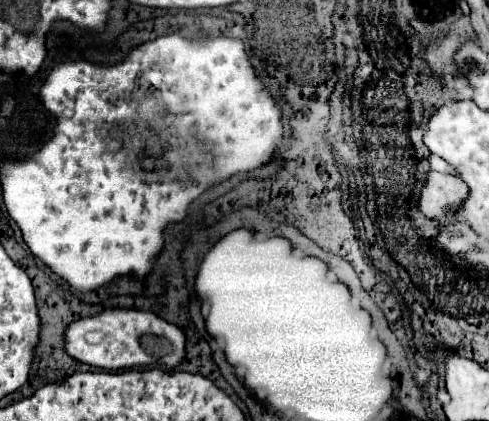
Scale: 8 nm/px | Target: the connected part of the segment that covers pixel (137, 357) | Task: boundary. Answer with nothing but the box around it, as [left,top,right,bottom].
[65,310,185,370]

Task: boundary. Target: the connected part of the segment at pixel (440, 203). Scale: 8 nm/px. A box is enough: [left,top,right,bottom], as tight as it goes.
[419,172,469,224]

